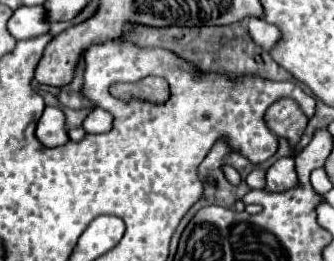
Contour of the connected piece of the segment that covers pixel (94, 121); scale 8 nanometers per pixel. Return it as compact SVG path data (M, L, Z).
M95 108L83 122L83 128L89 134L99 134L99 132L109 132L113 128L113 116L103 110L103 108Z

